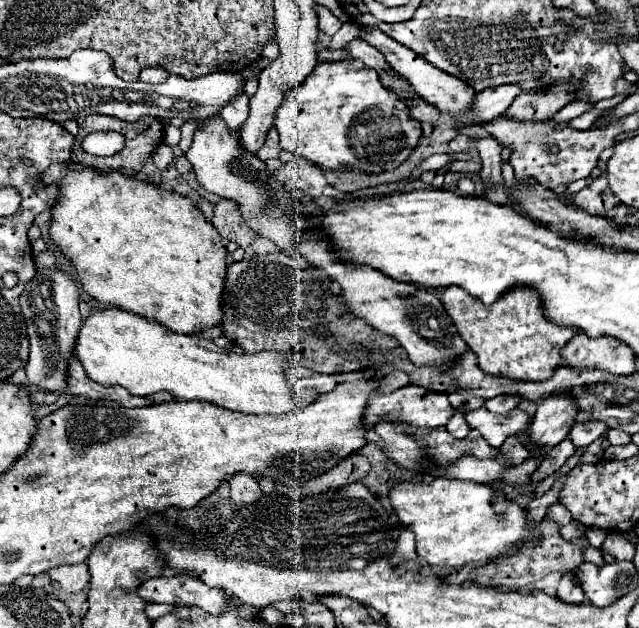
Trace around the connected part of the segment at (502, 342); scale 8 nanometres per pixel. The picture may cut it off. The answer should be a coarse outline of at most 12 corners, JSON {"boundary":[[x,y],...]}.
{"boundary":[[522,286],[484,306],[442,304],[494,376],[544,382],[574,328],[548,322]]}

